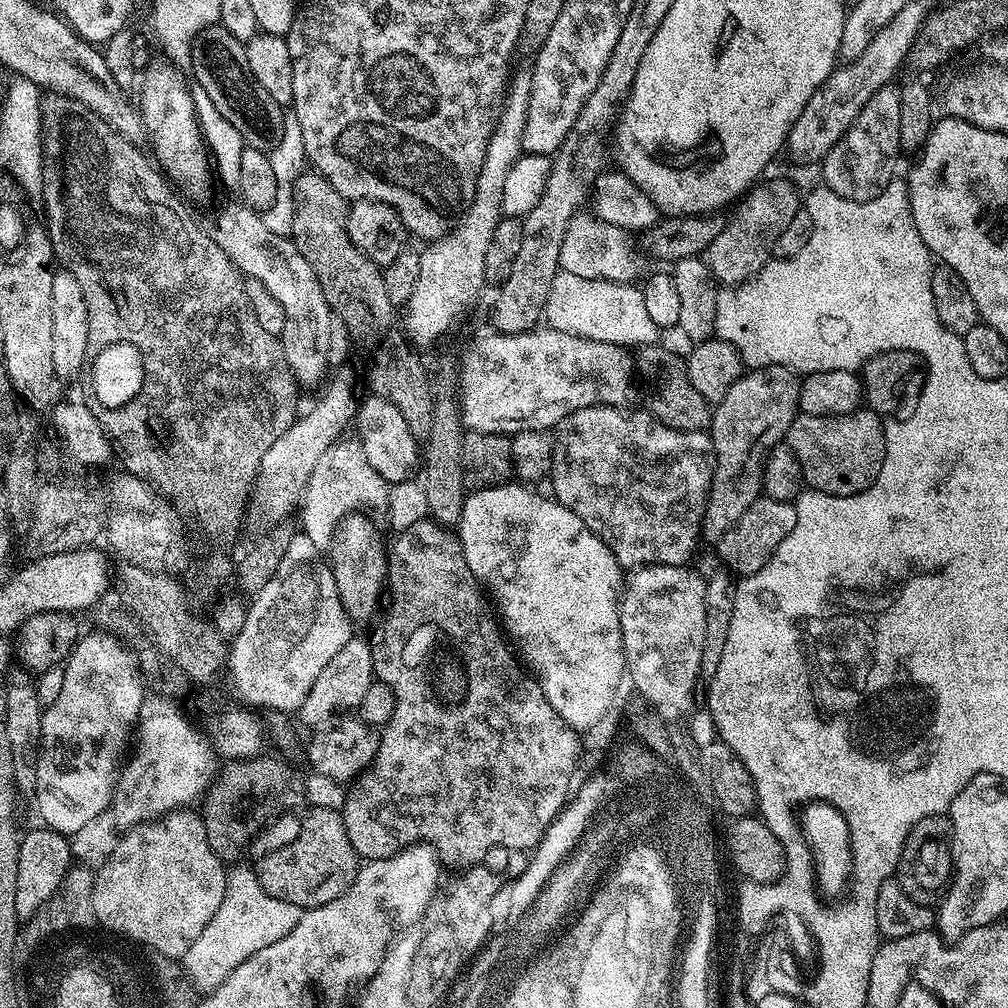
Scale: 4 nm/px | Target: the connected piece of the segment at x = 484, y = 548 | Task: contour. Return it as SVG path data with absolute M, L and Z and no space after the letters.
M509 482L499 484L497 488L478 488L469 491L464 498L464 509L458 525L458 539L464 551L466 566L476 575L477 580L485 589L492 588L491 599L494 604L494 599L496 599L496 604L500 607L501 614L504 615L503 631L510 637L519 659L527 665L532 676L540 684L553 710L571 728L577 730L592 728L599 720L601 723L608 715L608 708L617 699L615 698L616 687L619 686L620 679L623 681L626 676L622 630L620 629L620 609L618 607L618 589L622 584L622 569L620 563L614 558L614 554L588 529L586 522L582 522L582 518L578 518L578 514L574 514L566 506L559 504L555 498L542 496L539 492L520 482Z

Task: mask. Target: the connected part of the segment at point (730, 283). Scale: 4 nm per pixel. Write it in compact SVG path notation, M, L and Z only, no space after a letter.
M776 178L759 188L749 191L743 197L735 209L737 212L733 220L724 226L722 233L714 238L704 253L705 264L711 270L713 279L723 287L737 287L755 277L772 258L778 235L786 230L794 215L801 211L802 198L799 198L788 181Z

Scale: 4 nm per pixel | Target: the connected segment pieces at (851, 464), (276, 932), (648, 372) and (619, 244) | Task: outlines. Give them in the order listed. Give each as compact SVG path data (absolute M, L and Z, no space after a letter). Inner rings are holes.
M857 410L841 416L811 416L800 412L790 426L786 445L797 459L801 481L811 491L849 496L868 488L870 480L860 476L864 472L860 464L871 462L872 452L868 448L882 450L886 446L885 427L882 417L871 410Z
M232 866L227 869L226 894L222 894L222 906L218 906L218 910L214 910L214 918L210 918L210 922L206 922L206 930L202 930L202 934L198 934L198 938L194 938L194 946L190 946L188 951L192 956L192 972L200 976L198 980L201 987L207 988L208 991L218 987L222 982L226 982L226 978L230 978L230 974L234 974L234 970L238 970L238 966L242 966L242 962L246 962L246 958L258 954L258 950L266 950L266 946L270 946L282 938L286 938L286 934L290 934L290 930L294 930L294 926L298 926L302 915L302 910L298 906L294 906L290 902L282 902L282 898L274 898L270 894L266 894L266 890L262 890L260 880L251 867L249 869L236 867L240 866Z
M646 344L637 347L634 352L634 368L644 380L652 387L652 392L660 400L652 400L646 404L647 411L674 430L683 432L703 432L712 423L712 408L707 400L688 382L685 365L672 352L660 348L656 344Z
M578 214L572 219L562 238L561 269L581 278L608 280L610 283L631 285L636 280L635 276L640 272L641 256L637 241L636 244L632 241L635 240L633 233L606 222L601 216L584 215Z

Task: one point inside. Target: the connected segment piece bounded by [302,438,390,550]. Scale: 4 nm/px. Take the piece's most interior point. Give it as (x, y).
(343, 483)

